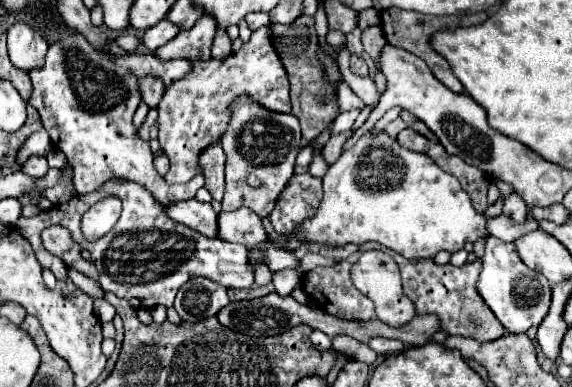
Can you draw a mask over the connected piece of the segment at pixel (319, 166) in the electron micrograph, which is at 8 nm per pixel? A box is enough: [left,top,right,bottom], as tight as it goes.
[310,152,328,178]

